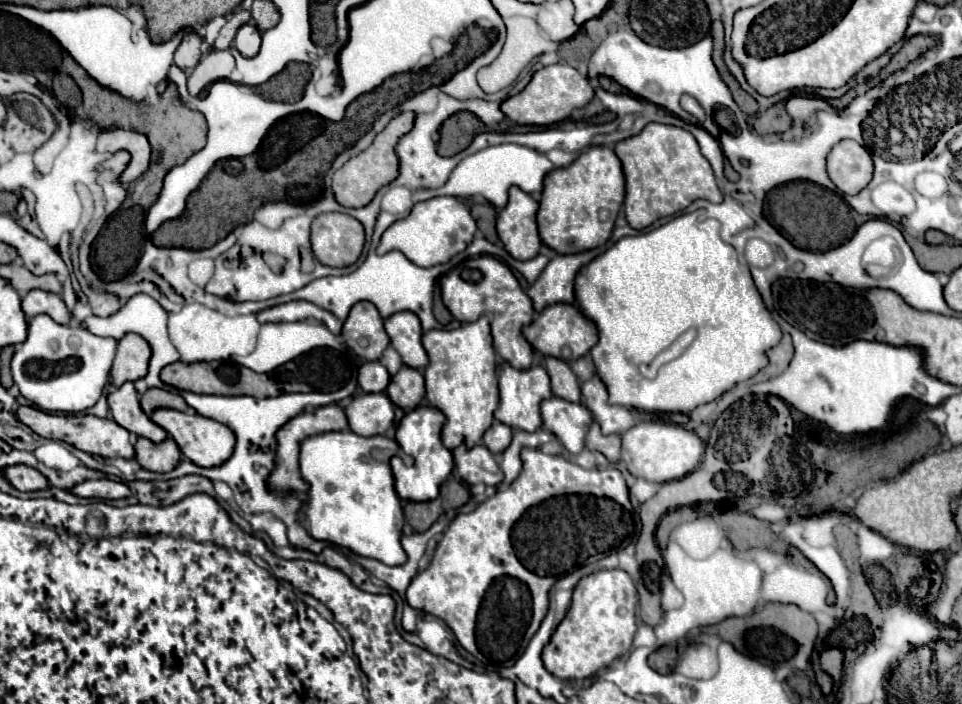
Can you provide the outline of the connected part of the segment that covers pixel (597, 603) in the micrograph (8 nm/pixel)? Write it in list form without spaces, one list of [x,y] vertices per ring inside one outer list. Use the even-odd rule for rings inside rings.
[[[599,570],[577,584],[573,604],[543,650],[549,672],[563,680],[583,680],[631,650],[637,630],[637,590],[625,570]]]

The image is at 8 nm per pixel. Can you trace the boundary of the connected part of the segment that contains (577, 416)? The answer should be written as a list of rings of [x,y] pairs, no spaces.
[[[551,396],[541,402],[541,418],[543,428],[553,432],[571,454],[583,450],[585,434],[593,422],[591,412],[583,404]]]

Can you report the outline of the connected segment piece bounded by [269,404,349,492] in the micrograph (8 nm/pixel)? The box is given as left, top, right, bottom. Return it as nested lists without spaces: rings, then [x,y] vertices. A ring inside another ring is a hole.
[[[329,404],[329,406],[321,406],[313,412],[303,412],[299,414],[297,418],[293,418],[291,422],[287,422],[279,432],[277,432],[277,468],[271,472],[269,476],[269,486],[275,488],[275,490],[285,490],[285,492],[307,492],[307,484],[305,480],[301,478],[299,474],[299,462],[297,462],[297,456],[299,456],[299,444],[303,438],[307,436],[313,436],[313,434],[321,434],[321,432],[331,432],[331,430],[347,430],[349,424],[347,424],[347,416],[343,412],[343,408],[339,404]]]

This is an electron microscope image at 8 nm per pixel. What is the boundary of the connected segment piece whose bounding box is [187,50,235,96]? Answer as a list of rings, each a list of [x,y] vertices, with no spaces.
[[[211,50],[189,72],[187,88],[193,96],[197,96],[205,86],[217,80],[229,80],[233,70],[235,70],[235,58],[231,56],[229,50]]]

